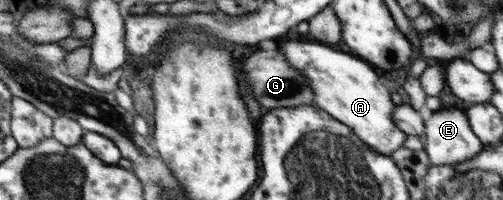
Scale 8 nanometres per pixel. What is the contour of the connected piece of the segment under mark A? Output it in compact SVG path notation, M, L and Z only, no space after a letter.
M283 40L277 47L285 55L286 61L304 76L312 88L317 108L352 128L366 145L379 154L390 156L403 147L407 134L399 130L392 119L392 110L396 106L391 99L392 90L386 87L378 69L365 64L357 56L349 56L347 52L343 54L341 50L331 50L323 44Z

